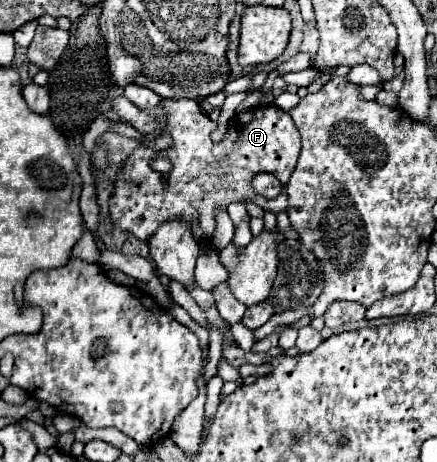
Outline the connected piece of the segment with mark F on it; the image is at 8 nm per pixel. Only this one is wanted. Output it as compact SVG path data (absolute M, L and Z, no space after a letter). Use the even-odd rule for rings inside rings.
M162 99L160 107L166 115L166 133L172 139L168 149L156 149L148 141L140 141L138 147L120 165L114 191L110 195L112 223L128 233L134 233L142 241L150 241L156 229L166 221L182 221L192 229L194 241L202 249L212 249L216 231L216 209L226 209L230 203L244 203L246 199L270 211L274 215L286 211L288 197L280 193L268 201L256 195L250 187L250 179L260 173L272 173L282 185L288 183L300 153L300 133L288 113L276 105L258 105L254 109L238 113L226 127L222 141L212 141L212 131L218 127L194 99ZM166 155L172 161L170 173L158 173L152 169L152 159Z

